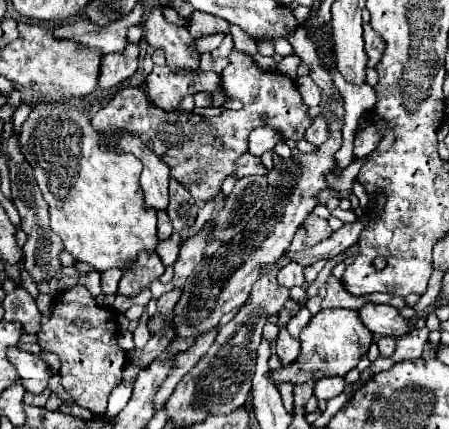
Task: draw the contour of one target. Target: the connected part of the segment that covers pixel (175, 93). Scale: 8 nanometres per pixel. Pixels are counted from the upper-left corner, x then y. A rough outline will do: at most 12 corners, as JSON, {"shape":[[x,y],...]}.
{"shape":[[154,66],[146,94],[176,110],[186,94],[222,90],[221,76]]}

